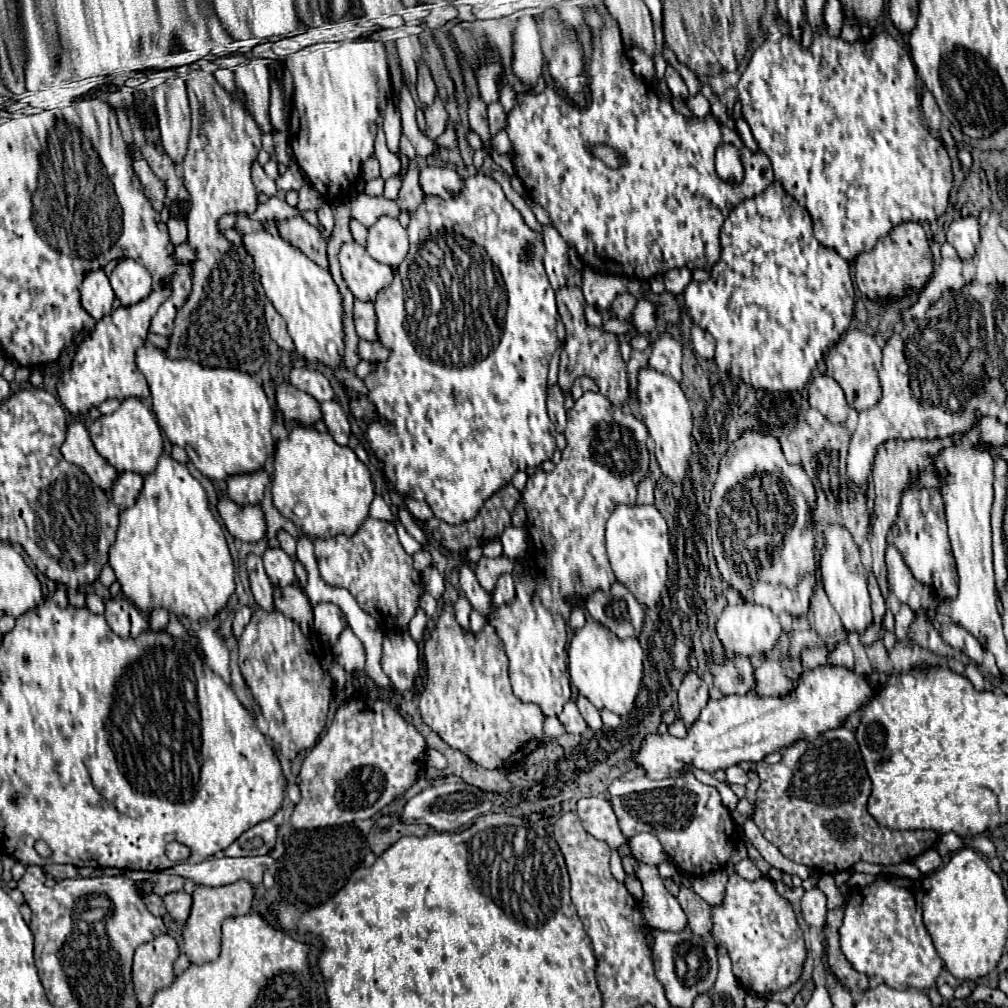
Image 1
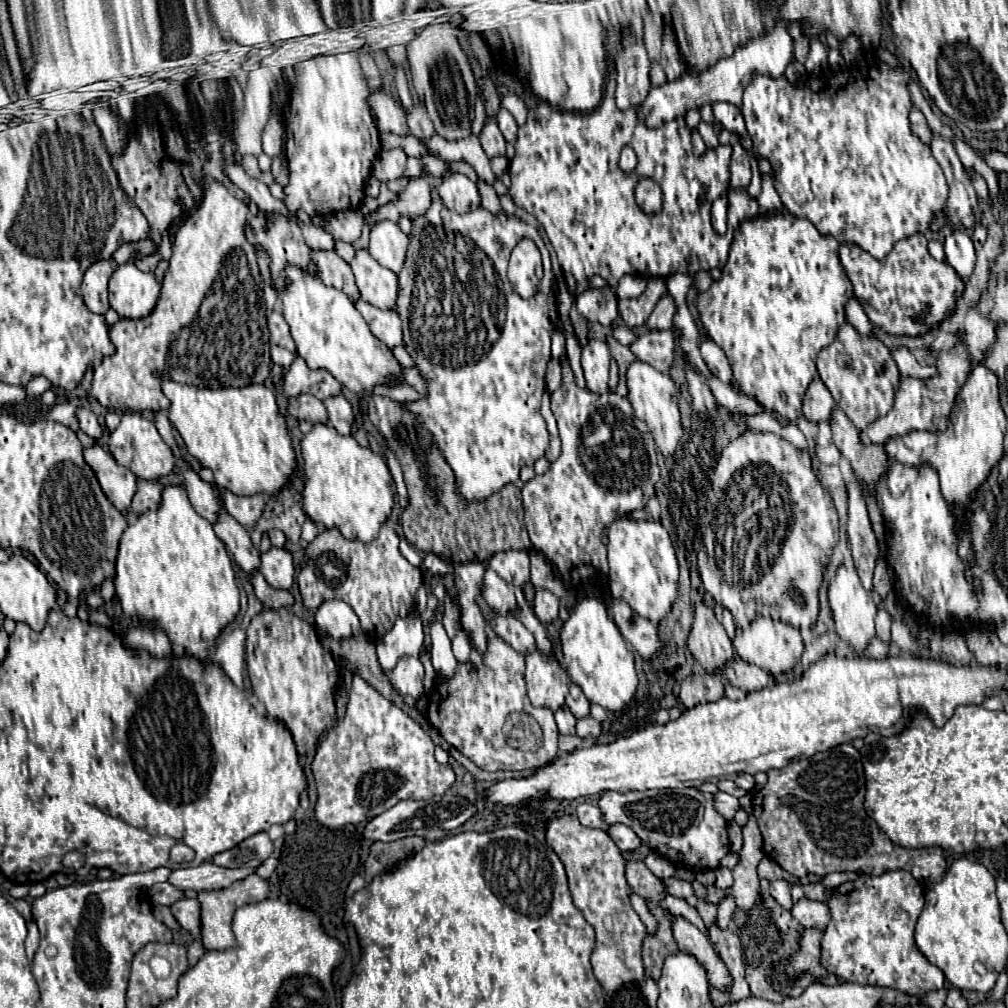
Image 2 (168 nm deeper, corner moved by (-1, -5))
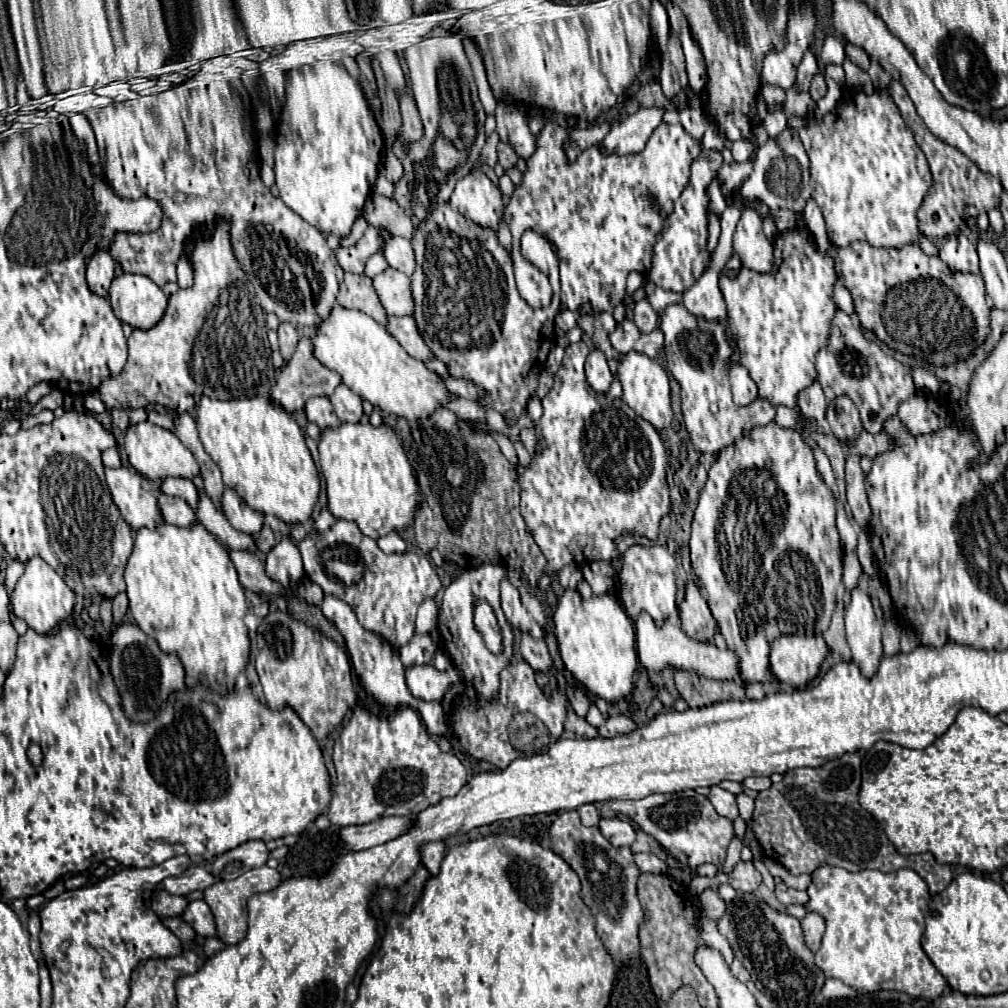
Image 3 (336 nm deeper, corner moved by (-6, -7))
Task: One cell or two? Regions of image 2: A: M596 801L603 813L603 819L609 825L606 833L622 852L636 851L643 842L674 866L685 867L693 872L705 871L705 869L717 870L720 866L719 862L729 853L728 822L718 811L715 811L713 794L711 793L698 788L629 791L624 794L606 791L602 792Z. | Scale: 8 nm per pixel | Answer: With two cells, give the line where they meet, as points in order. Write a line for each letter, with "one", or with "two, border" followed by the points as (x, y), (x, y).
A: two, border (609, 825), (613, 822), (622, 822), (642, 841)

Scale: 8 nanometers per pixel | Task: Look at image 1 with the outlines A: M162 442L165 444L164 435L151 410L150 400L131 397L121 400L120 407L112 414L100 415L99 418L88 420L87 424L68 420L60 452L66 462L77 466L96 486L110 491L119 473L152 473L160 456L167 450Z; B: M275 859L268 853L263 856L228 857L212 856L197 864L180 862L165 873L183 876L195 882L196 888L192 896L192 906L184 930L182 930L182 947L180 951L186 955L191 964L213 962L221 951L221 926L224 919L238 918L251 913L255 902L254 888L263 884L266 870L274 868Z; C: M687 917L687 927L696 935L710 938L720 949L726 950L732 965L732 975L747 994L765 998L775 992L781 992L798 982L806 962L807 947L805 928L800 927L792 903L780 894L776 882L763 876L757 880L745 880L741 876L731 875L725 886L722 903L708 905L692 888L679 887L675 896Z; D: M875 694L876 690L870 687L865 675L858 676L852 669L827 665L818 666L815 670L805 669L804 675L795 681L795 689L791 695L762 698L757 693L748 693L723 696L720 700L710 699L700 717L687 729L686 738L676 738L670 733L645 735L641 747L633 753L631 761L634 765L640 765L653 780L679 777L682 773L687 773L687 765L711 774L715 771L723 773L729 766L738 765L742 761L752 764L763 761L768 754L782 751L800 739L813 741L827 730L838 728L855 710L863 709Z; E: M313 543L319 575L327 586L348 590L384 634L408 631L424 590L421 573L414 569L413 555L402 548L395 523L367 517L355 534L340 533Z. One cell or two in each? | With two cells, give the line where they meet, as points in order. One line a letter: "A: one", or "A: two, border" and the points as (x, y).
A: two, border (86, 424), (89, 438), (95, 449), (119, 472)
B: two, border (196, 885), (217, 886), (231, 883), (238, 879), (244, 879), (252, 887)
C: two, border (709, 905), (711, 921), (710, 937)
D: one
E: one

